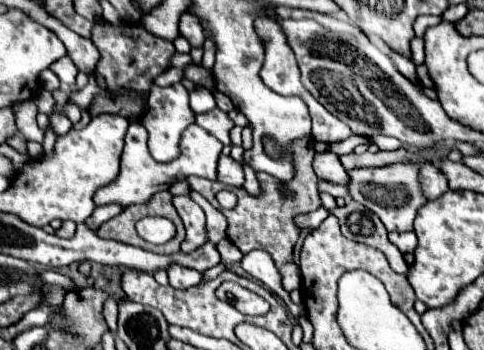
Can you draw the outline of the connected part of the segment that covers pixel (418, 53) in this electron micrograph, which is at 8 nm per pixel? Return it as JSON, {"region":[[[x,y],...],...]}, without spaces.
{"region":[[[414,37],[410,43],[410,49],[412,53],[412,61],[418,66],[424,63],[425,52],[424,52],[424,40],[423,38]]]}

